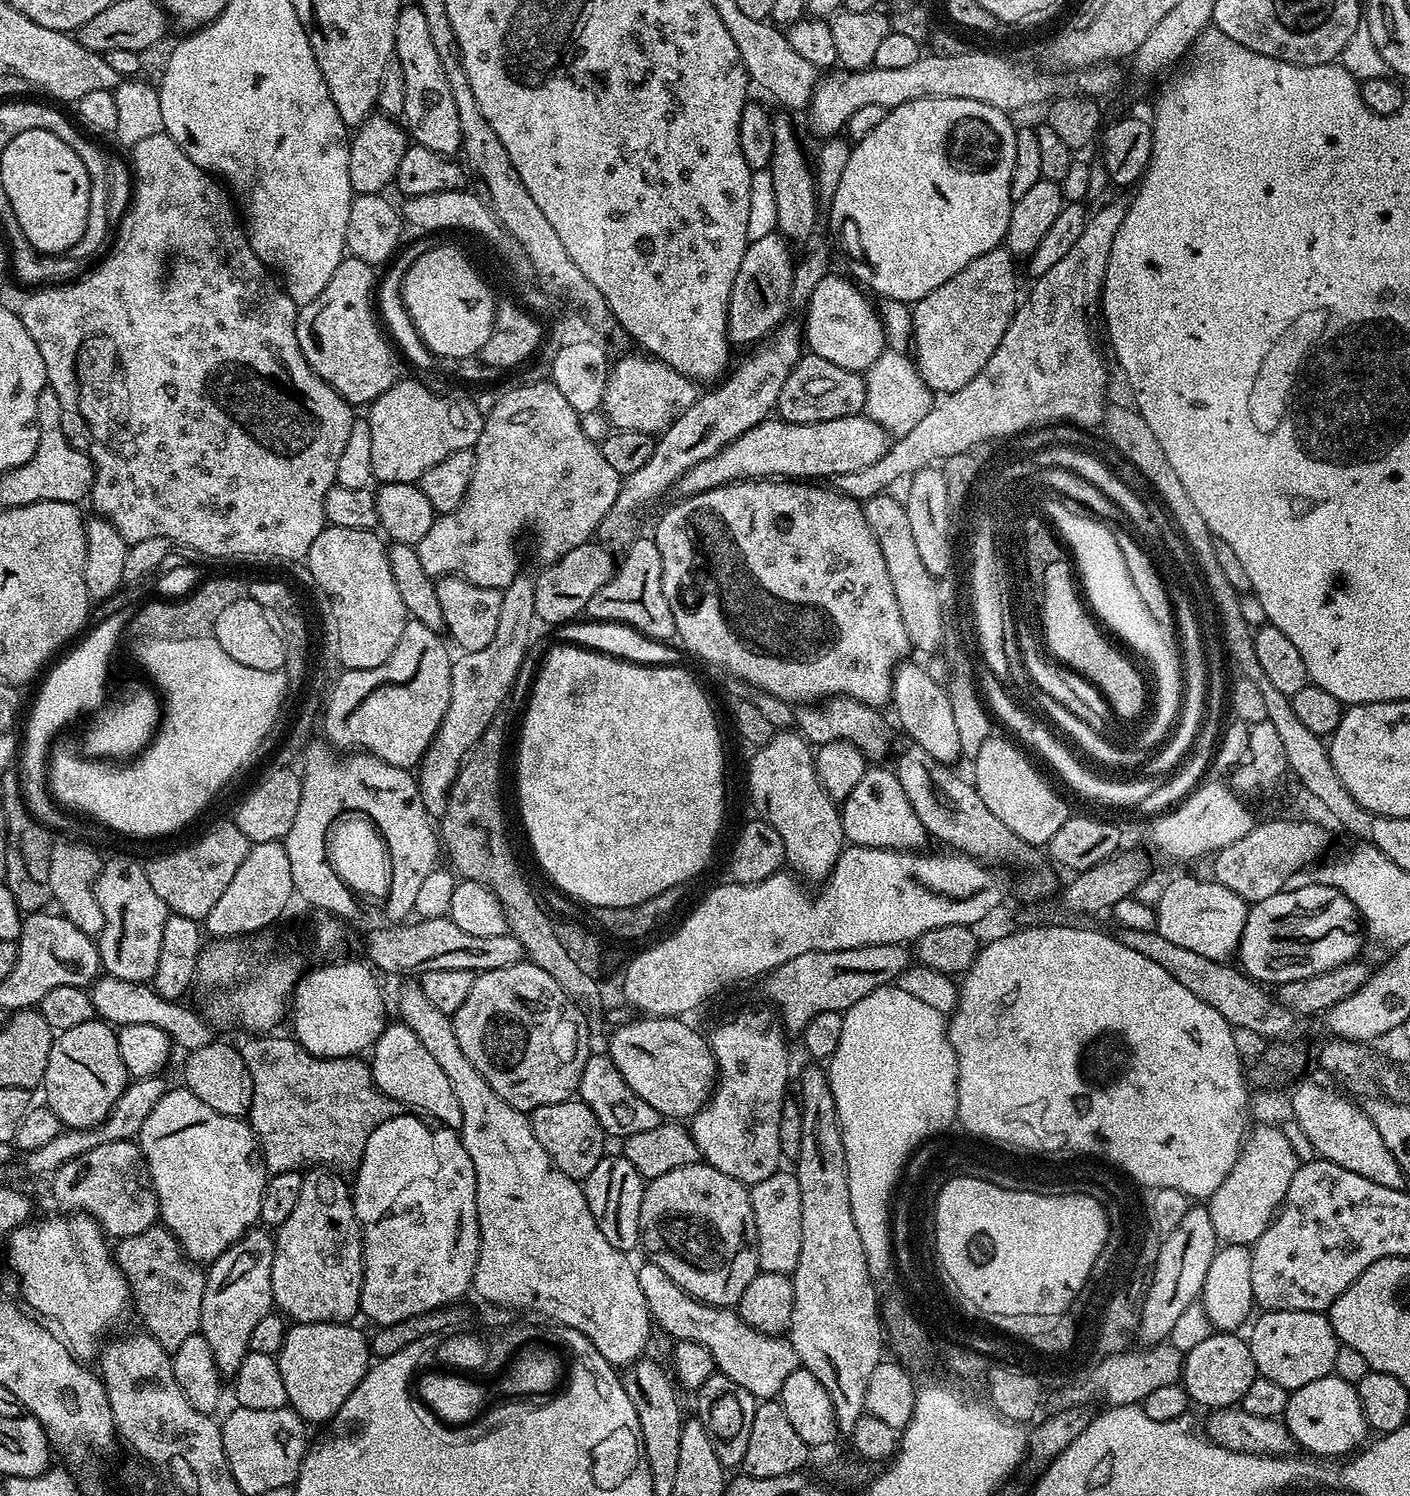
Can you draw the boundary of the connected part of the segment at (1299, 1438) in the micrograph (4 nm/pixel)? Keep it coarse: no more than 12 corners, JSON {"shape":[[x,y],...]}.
{"shape":[[1335,1374],[1291,1389],[1282,1419],[1313,1457],[1370,1436],[1355,1384]]}

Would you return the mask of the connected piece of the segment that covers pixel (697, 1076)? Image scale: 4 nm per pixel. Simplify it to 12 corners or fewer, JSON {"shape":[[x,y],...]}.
{"shape":[[636,1018],[606,1054],[664,1118],[691,1118],[716,1086],[687,1019]]}

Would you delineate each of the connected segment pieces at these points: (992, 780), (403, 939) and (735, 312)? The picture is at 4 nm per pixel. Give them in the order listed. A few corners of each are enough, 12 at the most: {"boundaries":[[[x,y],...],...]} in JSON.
{"boundaries":[[[1010,741],[982,743],[971,779],[990,814],[1046,846],[1067,802]],[[447,915],[369,931],[384,971],[502,970],[525,959],[511,932],[466,934]],[[783,236],[752,240],[728,303],[728,338],[785,323],[794,265]]]}

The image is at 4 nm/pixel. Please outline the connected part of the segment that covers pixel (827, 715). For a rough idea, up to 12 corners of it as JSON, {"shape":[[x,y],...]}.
{"shape":[[849,696],[796,708],[813,746],[845,740],[872,762],[888,752],[877,709]]}

